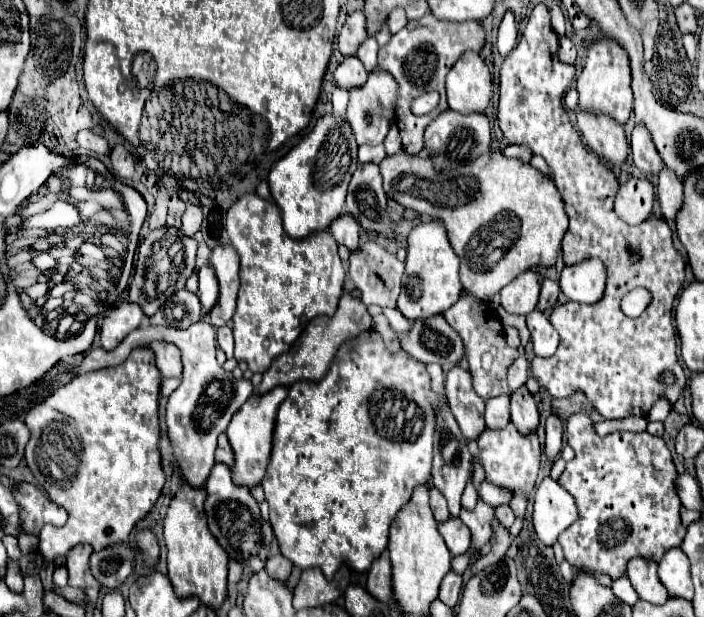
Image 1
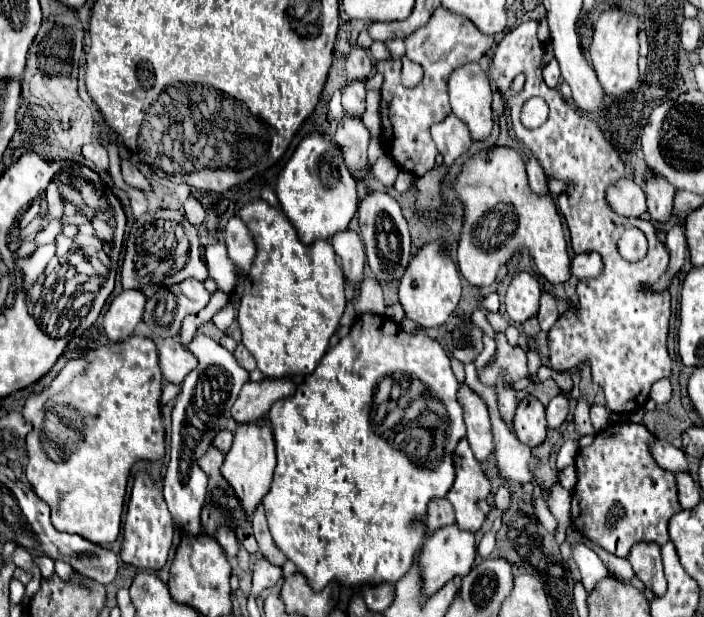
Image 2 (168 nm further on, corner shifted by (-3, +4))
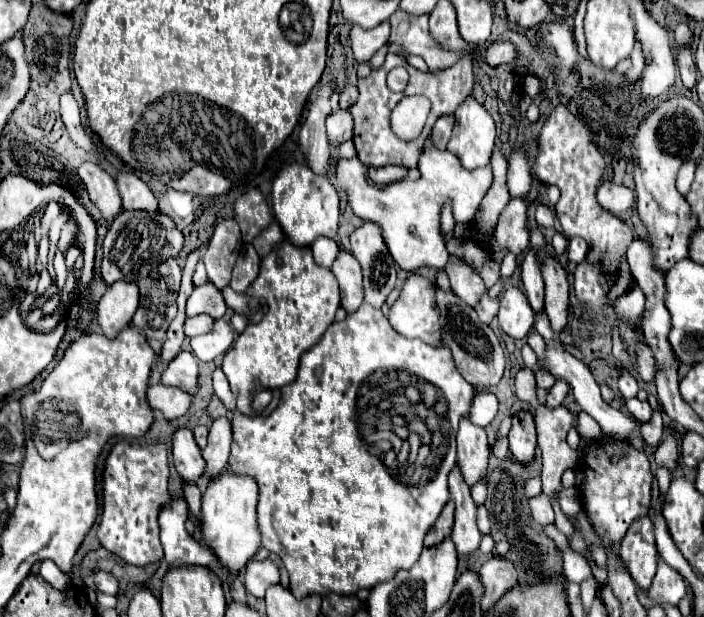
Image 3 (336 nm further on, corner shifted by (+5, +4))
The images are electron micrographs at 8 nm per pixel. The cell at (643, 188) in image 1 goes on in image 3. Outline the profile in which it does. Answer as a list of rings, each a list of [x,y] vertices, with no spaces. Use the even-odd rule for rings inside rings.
[[[602,182],[602,186],[598,186],[596,200],[612,214],[626,214],[634,206],[634,192],[624,184]]]

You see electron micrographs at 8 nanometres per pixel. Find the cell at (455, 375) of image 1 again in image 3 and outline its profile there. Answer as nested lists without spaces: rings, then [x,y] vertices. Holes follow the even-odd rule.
[[[460,418],[458,428],[458,464],[466,484],[474,486],[486,474],[488,462],[488,436],[482,426]]]

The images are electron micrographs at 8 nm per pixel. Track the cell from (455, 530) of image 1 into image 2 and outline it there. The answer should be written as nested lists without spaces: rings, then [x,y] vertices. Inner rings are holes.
[[[458,524],[440,528],[432,536],[428,536],[428,540],[424,542],[424,548],[418,556],[418,572],[422,574],[422,594],[424,594],[424,598],[438,592],[444,584],[452,582],[456,576],[466,576],[472,570],[474,558],[476,558],[474,534],[460,530]]]

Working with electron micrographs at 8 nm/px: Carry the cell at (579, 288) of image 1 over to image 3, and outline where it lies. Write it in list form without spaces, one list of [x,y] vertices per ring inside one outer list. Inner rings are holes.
[[[570,240],[568,242],[568,260],[574,262],[574,264],[580,264],[584,258],[586,258],[586,252],[588,252],[588,244],[584,240]]]

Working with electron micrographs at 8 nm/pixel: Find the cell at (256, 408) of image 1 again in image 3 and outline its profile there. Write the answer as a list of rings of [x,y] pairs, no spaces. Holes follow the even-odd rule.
[[[224,472],[208,480],[206,492],[202,496],[200,530],[206,544],[214,550],[218,560],[228,568],[228,572],[242,570],[250,558],[260,548],[260,536],[256,526],[256,504],[258,504],[258,482],[254,476],[242,476],[234,472]]]

